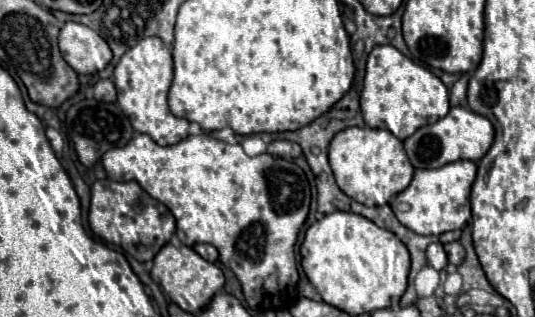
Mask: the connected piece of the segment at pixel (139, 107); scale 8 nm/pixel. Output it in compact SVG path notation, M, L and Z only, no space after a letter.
M146 37L128 49L114 69L114 85L118 89L118 105L138 133L150 135L158 145L176 145L188 137L190 123L178 119L168 109L168 91L174 77L174 63L168 47L160 37Z

